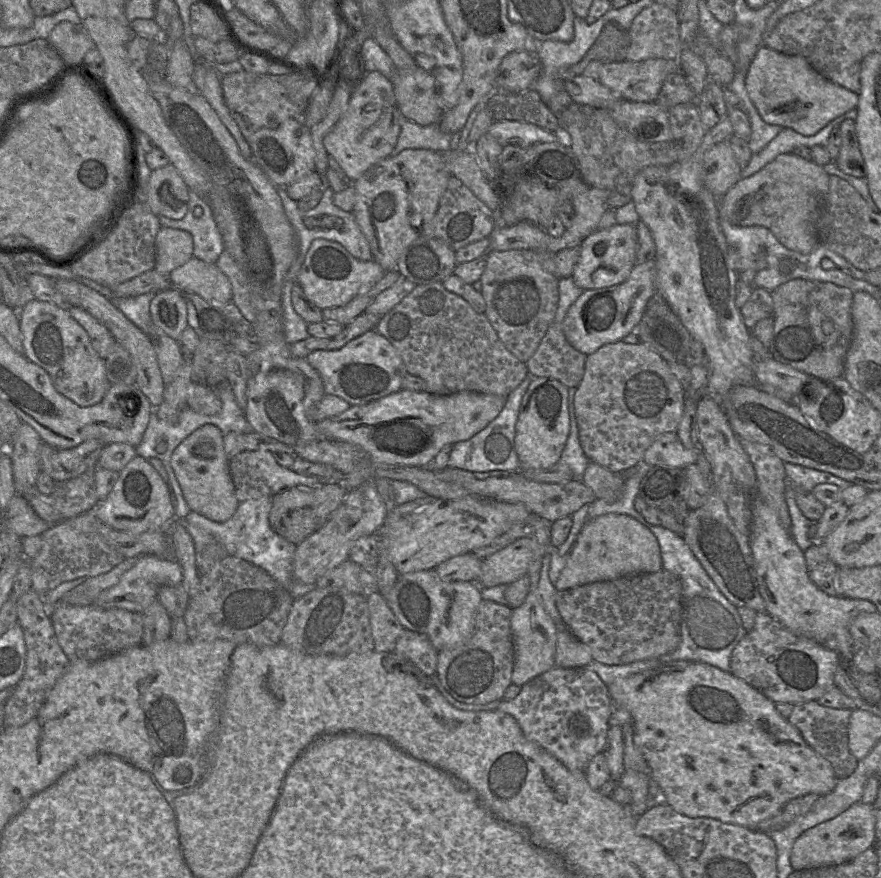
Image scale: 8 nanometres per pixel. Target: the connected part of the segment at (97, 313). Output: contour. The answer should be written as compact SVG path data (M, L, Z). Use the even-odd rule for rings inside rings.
M80 279L53 280L56 289L64 296L69 306L81 307L103 323L117 342L131 356L135 367L135 385L145 394L153 408L157 408L164 398L165 384L162 380L154 344L143 330L129 320L119 310L111 297L85 285Z

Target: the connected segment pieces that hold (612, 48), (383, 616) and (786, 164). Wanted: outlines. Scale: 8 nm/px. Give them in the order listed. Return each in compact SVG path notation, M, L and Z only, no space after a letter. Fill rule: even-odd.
M610 22L604 26L597 40L578 63L559 69L559 77L567 80L581 75L585 67L594 60L621 62L626 58L629 45L628 29Z
M376 589L366 593L374 651L392 652L405 628L396 618L384 596Z
M793 152L780 154L755 174L739 180L718 199L719 218L735 226L763 226L786 248L809 254L820 243L816 225L830 176L812 160Z

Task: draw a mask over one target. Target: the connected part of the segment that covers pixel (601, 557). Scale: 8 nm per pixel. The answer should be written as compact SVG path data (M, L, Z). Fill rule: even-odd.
M610 513L584 523L554 586L557 591L662 569L657 538L648 527L626 514Z

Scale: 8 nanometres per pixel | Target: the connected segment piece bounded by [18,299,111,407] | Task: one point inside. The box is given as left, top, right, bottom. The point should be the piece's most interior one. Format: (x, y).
(52, 338)

